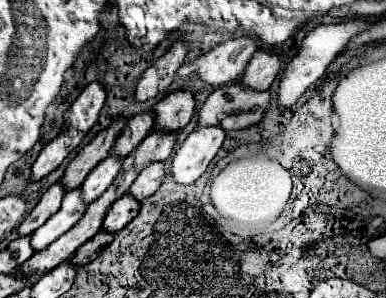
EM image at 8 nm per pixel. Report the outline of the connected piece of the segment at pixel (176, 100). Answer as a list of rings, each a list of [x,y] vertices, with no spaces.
[[[179,89],[165,95],[155,107],[155,129],[177,131],[185,127],[195,113],[195,95],[189,89]]]

